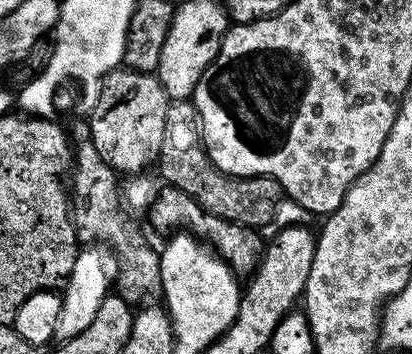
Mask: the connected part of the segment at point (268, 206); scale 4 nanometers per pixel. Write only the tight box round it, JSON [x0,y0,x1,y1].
[157,99,285,229]

